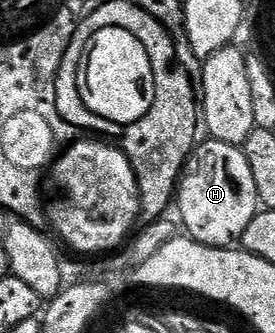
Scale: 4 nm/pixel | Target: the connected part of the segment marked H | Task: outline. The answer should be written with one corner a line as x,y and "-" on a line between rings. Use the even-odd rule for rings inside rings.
215,139
202,140
194,147
189,161
185,163
185,170
177,185
175,193
175,212
181,215
180,223
185,223
184,231
189,239
196,240
199,244
206,244
212,248
227,248
236,245
241,239
243,230
247,230
251,218
259,211
255,178
251,174
251,165
245,157
244,147

